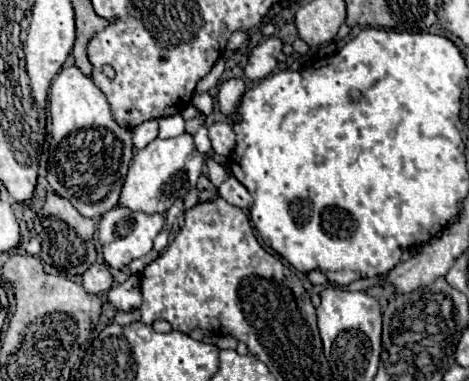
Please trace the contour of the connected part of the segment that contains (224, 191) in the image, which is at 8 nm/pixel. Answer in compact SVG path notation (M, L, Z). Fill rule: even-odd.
M229 176L221 186L219 186L219 196L223 200L227 200L229 204L241 208L241 210L249 210L253 204L251 194L247 192L247 188L243 188L243 184L239 184L233 176Z

